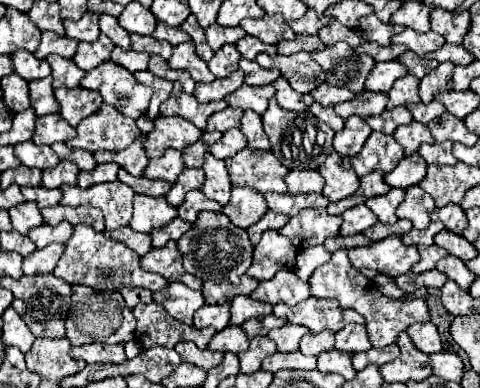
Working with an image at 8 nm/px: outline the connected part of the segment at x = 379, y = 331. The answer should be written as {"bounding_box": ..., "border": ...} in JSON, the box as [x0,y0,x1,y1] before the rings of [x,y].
{"bounding_box":[308,249,430,349],"border":[[[344,249],[334,251],[332,259],[328,263],[320,265],[312,273],[308,283],[312,287],[314,297],[318,297],[318,299],[336,299],[340,303],[340,307],[350,307],[350,309],[358,311],[366,319],[366,331],[368,331],[372,347],[378,347],[378,349],[394,343],[398,333],[406,331],[412,323],[424,323],[424,321],[430,319],[426,301],[422,301],[422,299],[406,301],[406,299],[384,297],[368,277],[364,277],[358,269],[352,267],[352,263],[350,263]]]}

